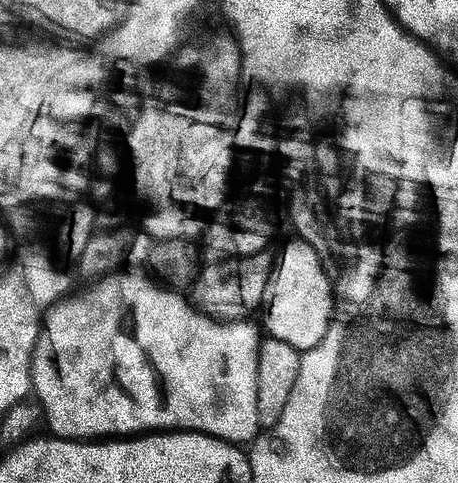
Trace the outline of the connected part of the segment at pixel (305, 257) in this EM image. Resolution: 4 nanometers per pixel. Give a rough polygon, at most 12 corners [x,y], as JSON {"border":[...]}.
{"border":[[300,240],[269,282],[272,337],[302,352],[327,336],[335,282]]}

